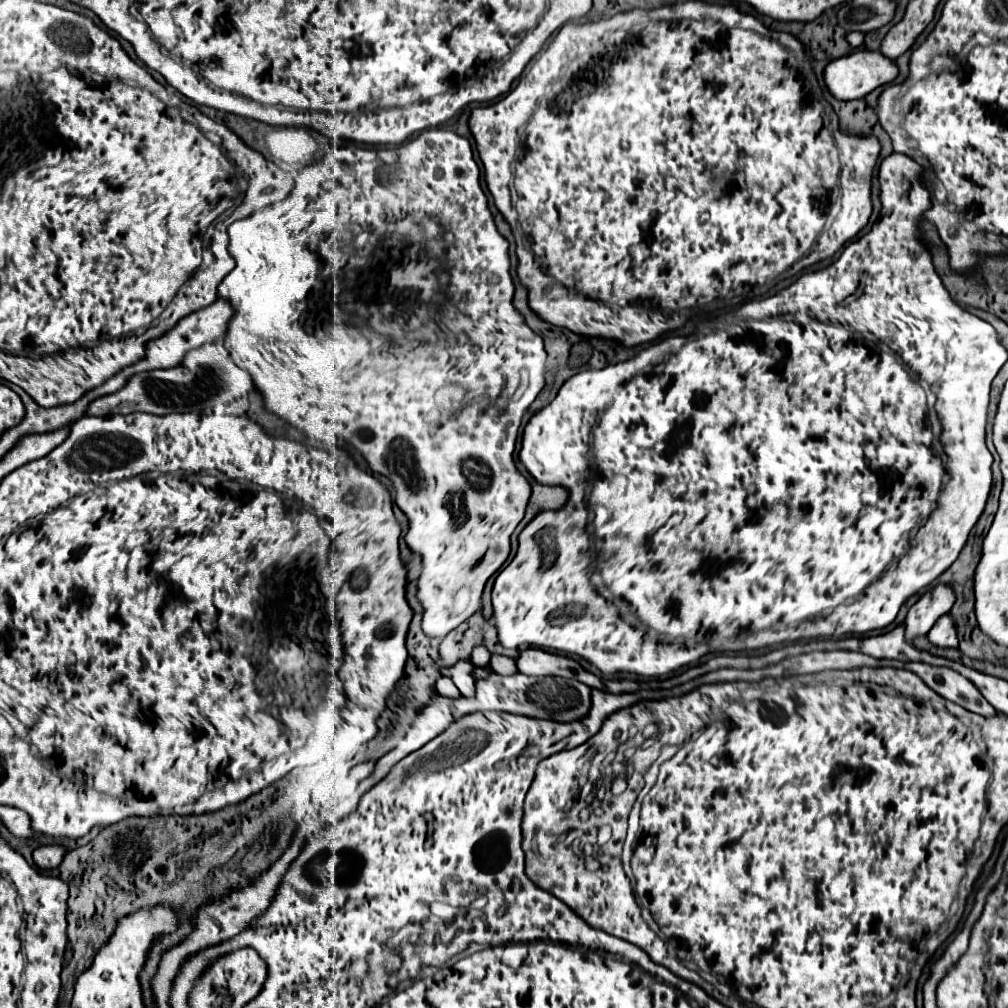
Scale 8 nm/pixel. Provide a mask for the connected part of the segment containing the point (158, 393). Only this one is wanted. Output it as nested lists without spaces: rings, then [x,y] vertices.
[[[221,343],[201,345],[189,351],[187,355],[189,355],[189,363],[185,361],[179,367],[137,373],[135,377],[129,379],[129,383],[121,391],[93,401],[87,415],[111,415],[111,413],[129,415],[135,411],[153,413],[153,415],[191,413],[191,411],[203,411],[203,397],[205,397],[205,407],[209,407],[217,403],[217,399],[221,397],[223,401],[229,403],[253,391],[253,379],[249,377],[249,373],[245,373],[245,369],[241,369],[233,361],[229,349],[225,349]]]

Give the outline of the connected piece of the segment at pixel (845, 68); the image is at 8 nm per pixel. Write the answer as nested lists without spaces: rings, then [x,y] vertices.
[[[857,49],[851,55],[845,55],[841,59],[835,59],[827,65],[825,69],[825,83],[829,91],[841,99],[841,101],[851,101],[851,99],[861,99],[867,93],[871,93],[875,87],[891,83],[899,75],[899,69],[893,59],[881,55],[879,51],[867,51],[867,49]]]

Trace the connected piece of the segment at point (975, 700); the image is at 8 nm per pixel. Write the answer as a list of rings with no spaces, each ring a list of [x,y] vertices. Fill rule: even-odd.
[[[923,665],[923,681],[937,691],[941,697],[955,701],[957,705],[965,707],[967,711],[979,713],[979,715],[995,715],[997,711],[985,701],[981,691],[967,679],[961,677],[961,673],[945,667],[935,667],[935,665]]]

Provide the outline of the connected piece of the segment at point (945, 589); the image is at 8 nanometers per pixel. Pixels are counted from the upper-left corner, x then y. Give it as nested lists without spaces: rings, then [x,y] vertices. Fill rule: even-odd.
[[[939,583],[929,589],[907,613],[905,619],[905,637],[913,639],[917,635],[927,635],[937,619],[953,607],[955,589],[947,583]]]

